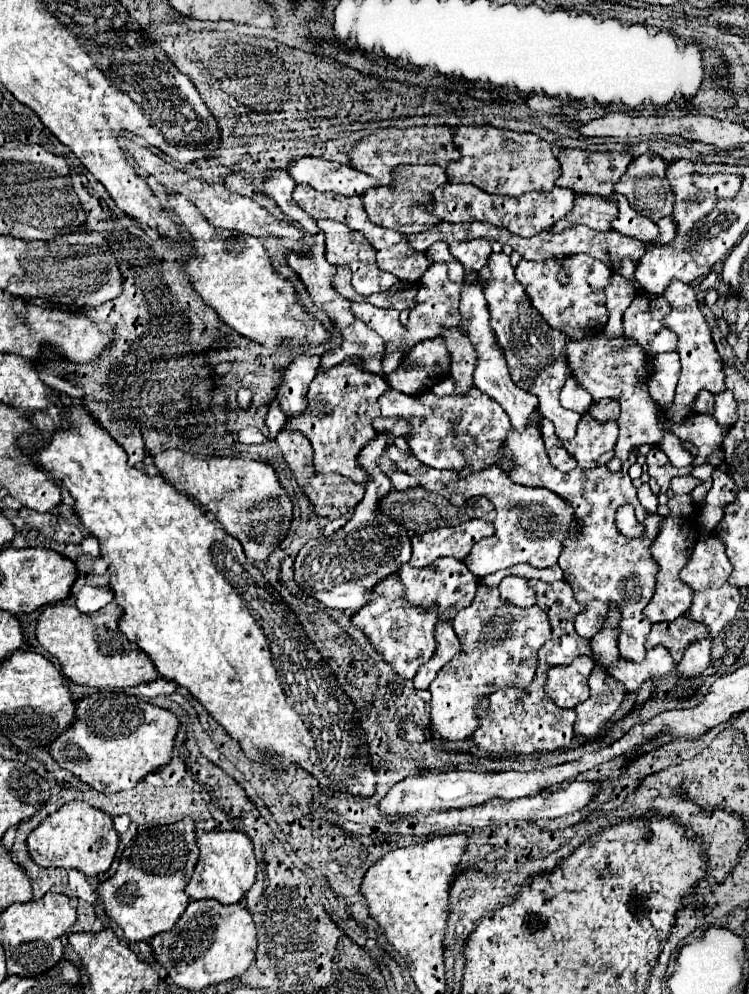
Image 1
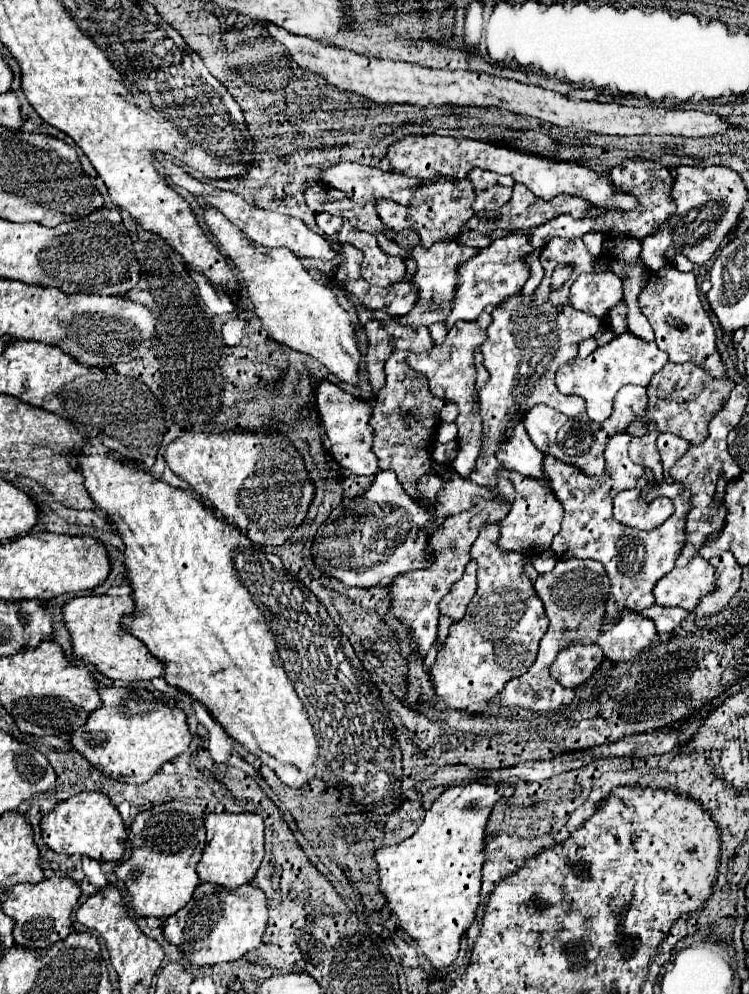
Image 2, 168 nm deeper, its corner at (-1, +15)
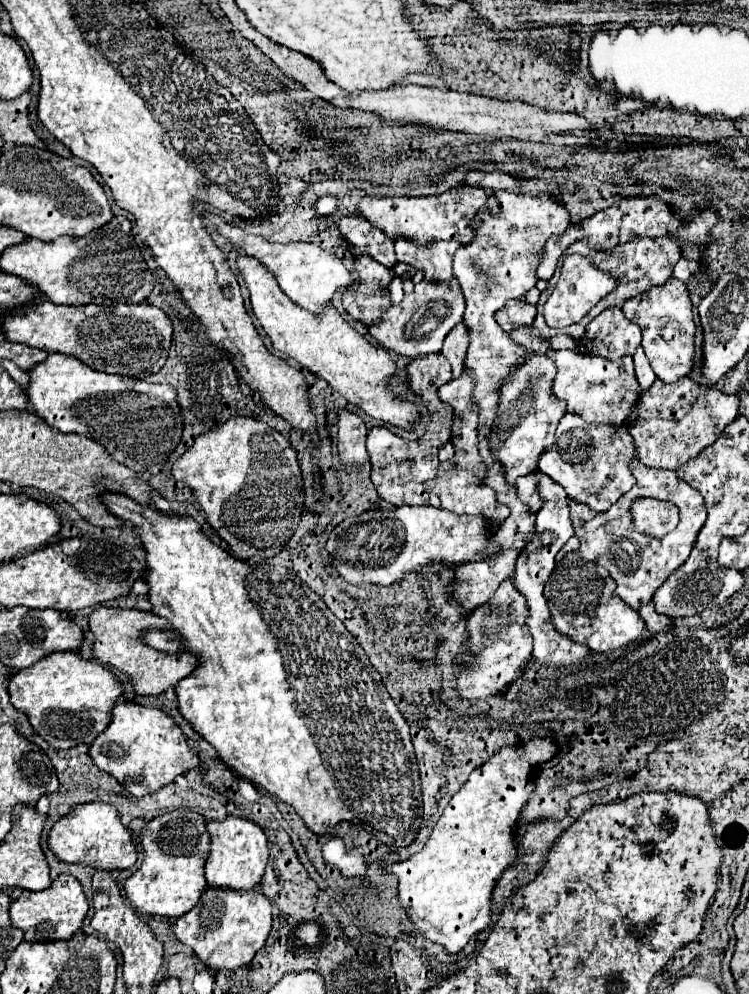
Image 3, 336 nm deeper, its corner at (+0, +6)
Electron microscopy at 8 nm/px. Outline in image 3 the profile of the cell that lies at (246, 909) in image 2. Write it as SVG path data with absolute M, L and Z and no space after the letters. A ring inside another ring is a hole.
M208 888L200 896L198 904L186 916L180 916L174 926L176 938L190 946L196 956L214 970L234 970L246 966L252 960L252 954L264 946L270 930L272 904L262 892L234 892L226 888Z

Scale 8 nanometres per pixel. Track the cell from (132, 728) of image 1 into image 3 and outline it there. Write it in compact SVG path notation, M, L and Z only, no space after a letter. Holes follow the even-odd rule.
M120 702L114 706L114 718L110 726L98 736L98 742L90 746L94 764L112 774L132 796L148 796L160 788L172 784L176 776L200 764L198 754L188 746L186 736L178 724L160 708L138 706L134 702Z

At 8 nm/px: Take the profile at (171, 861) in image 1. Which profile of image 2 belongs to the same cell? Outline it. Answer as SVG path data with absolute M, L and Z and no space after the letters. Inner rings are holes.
M171 801L143 811L129 829L129 841L133 853L115 867L115 875L125 885L131 909L139 917L167 919L175 915L175 911L187 905L199 885L195 867L205 847L203 807Z

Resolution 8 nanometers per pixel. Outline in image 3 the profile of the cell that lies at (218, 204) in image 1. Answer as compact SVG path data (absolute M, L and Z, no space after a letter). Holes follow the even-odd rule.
M212 218L212 222L216 224L218 234L222 234L232 246L240 248L244 254L250 254L256 260L260 260L262 266L266 266L274 274L280 290L288 298L294 298L294 302L298 306L310 310L312 314L320 314L326 308L326 304L332 304L336 290L350 288L354 284L354 276L344 266L344 262L328 250L322 250L314 244L304 244L304 242L300 242L300 244L274 244L270 240L264 240L264 238L258 238L258 236L246 232L244 228L224 224L220 218Z

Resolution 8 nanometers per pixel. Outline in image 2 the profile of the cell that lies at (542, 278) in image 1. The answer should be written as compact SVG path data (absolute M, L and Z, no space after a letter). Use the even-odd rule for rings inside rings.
M595 259L593 271L581 273L569 291L569 303L573 309L595 317L607 315L607 309L615 307L621 299L623 283L611 273L611 265L603 259Z

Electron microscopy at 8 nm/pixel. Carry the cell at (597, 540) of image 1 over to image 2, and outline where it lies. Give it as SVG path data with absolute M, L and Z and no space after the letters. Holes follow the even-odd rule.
M629 433L615 435L607 449L605 449L605 463L607 473L603 477L587 477L585 473L579 473L575 465L567 465L563 461L555 461L555 457L545 455L543 463L543 475L551 483L551 489L555 497L561 501L565 509L565 519L561 525L561 531L553 539L553 553L557 559L595 559L601 561L607 577L611 581L611 591L607 597L607 609L605 609L605 621L615 621L621 617L623 611L643 613L643 609L649 609L649 605L655 605L653 587L655 583L667 575L677 555L683 547L685 537L685 515L691 507L691 493L683 489L679 483L667 483L663 481L658 487L655 479L643 477L643 467L635 465L627 455L627 445L631 441ZM621 489L641 489L646 491L650 502L659 496L669 497L675 505L675 513L653 531L639 531L627 525L621 525L613 519L613 497Z

